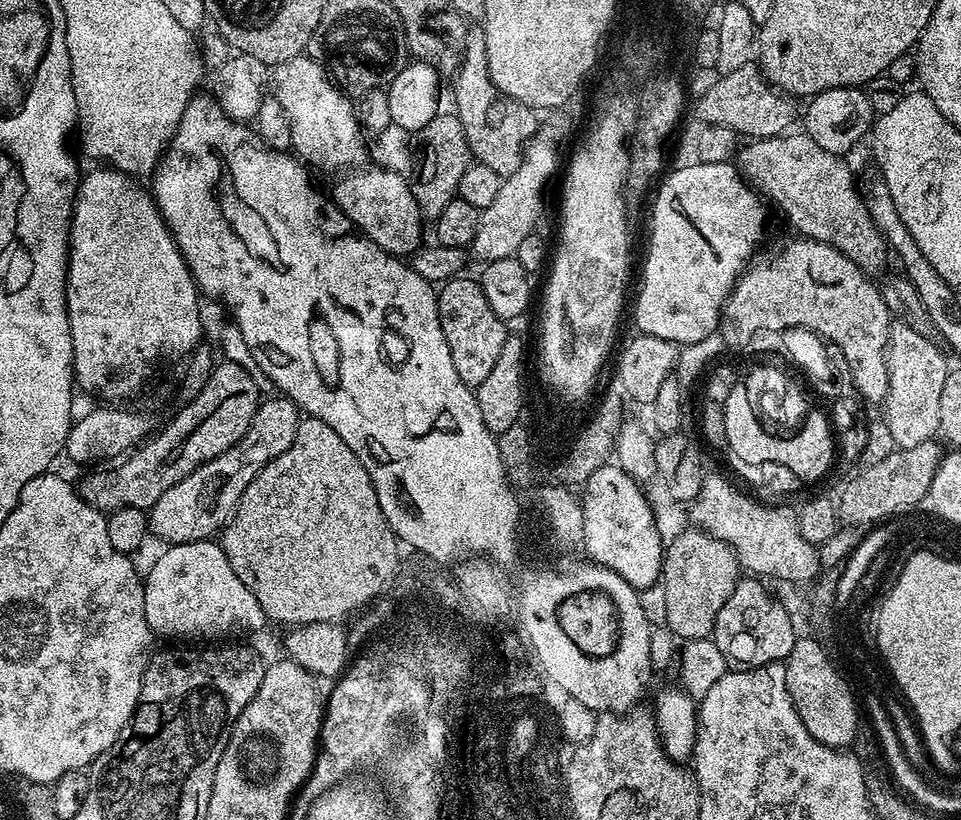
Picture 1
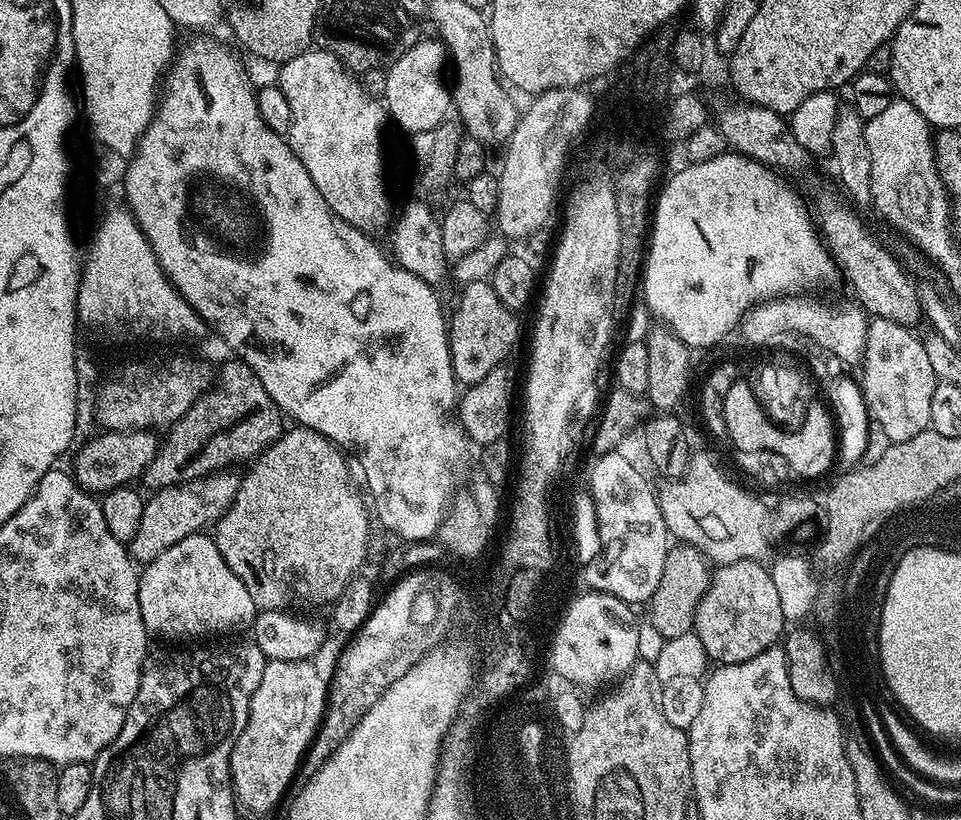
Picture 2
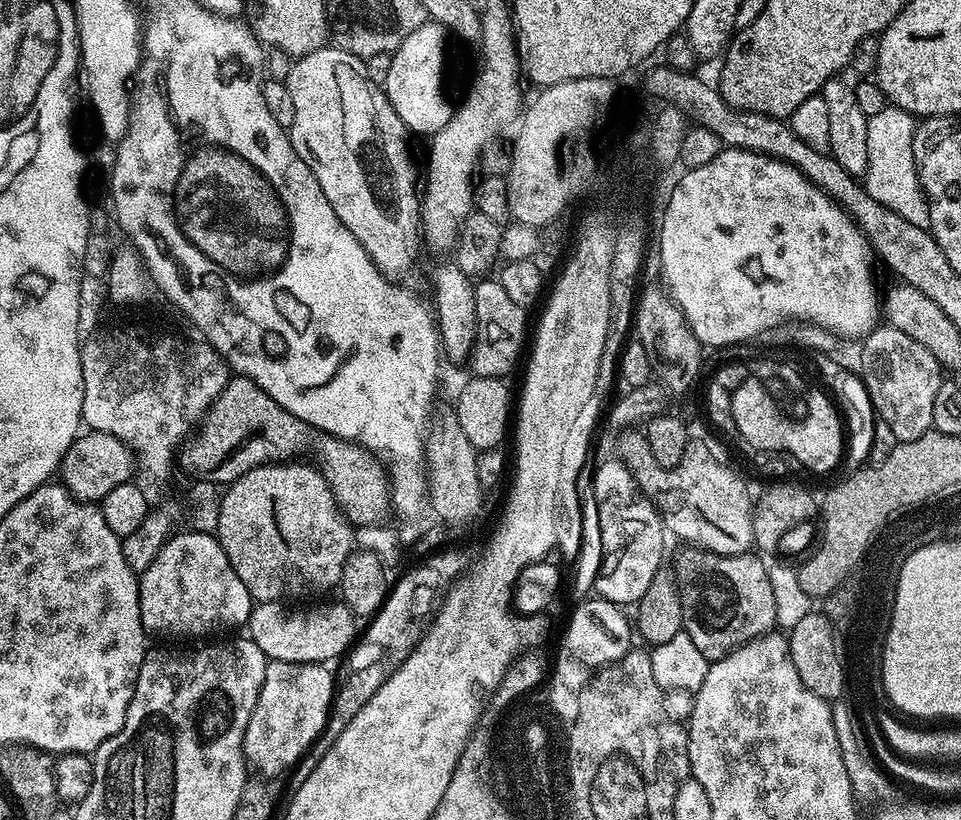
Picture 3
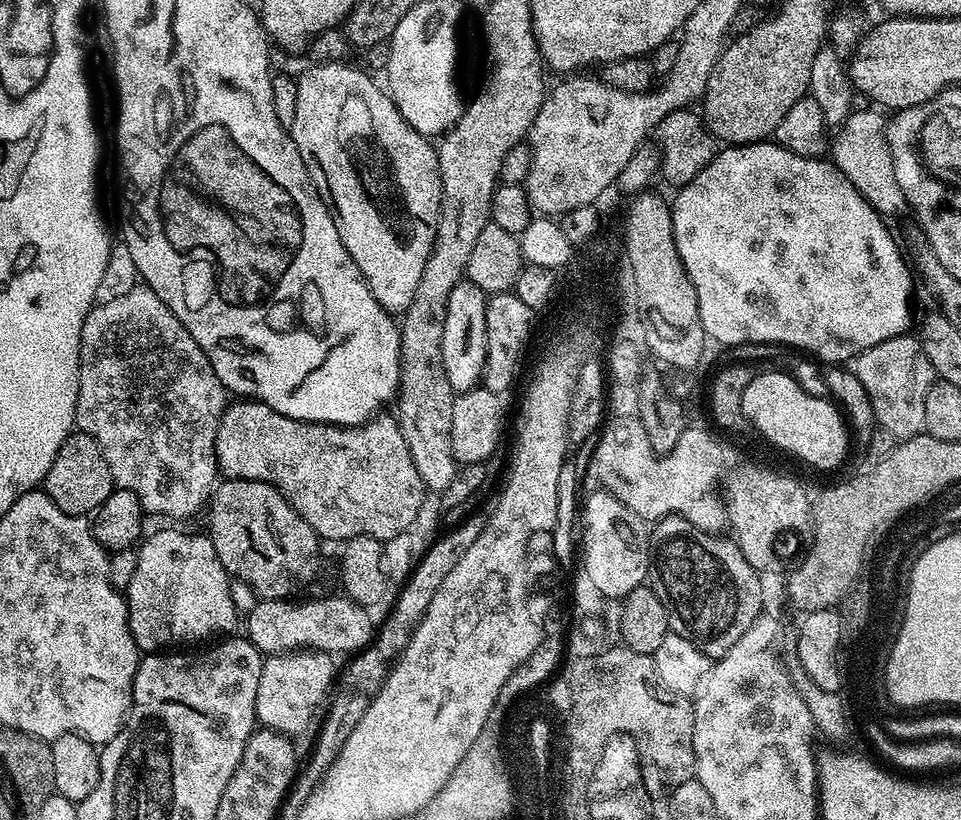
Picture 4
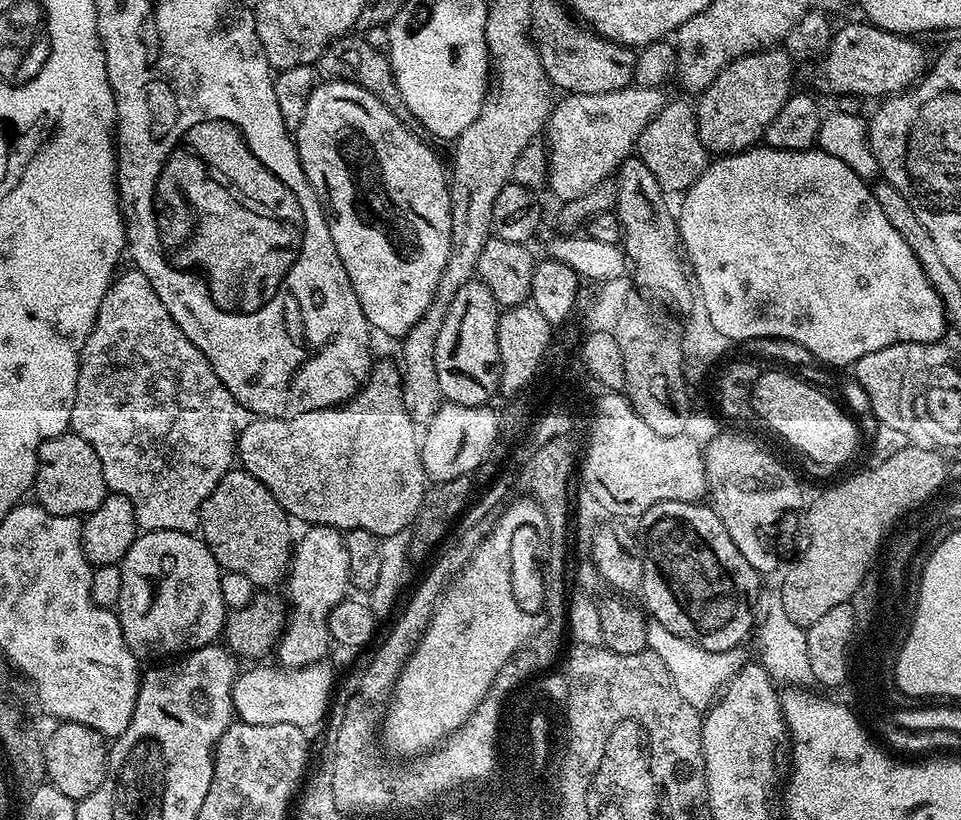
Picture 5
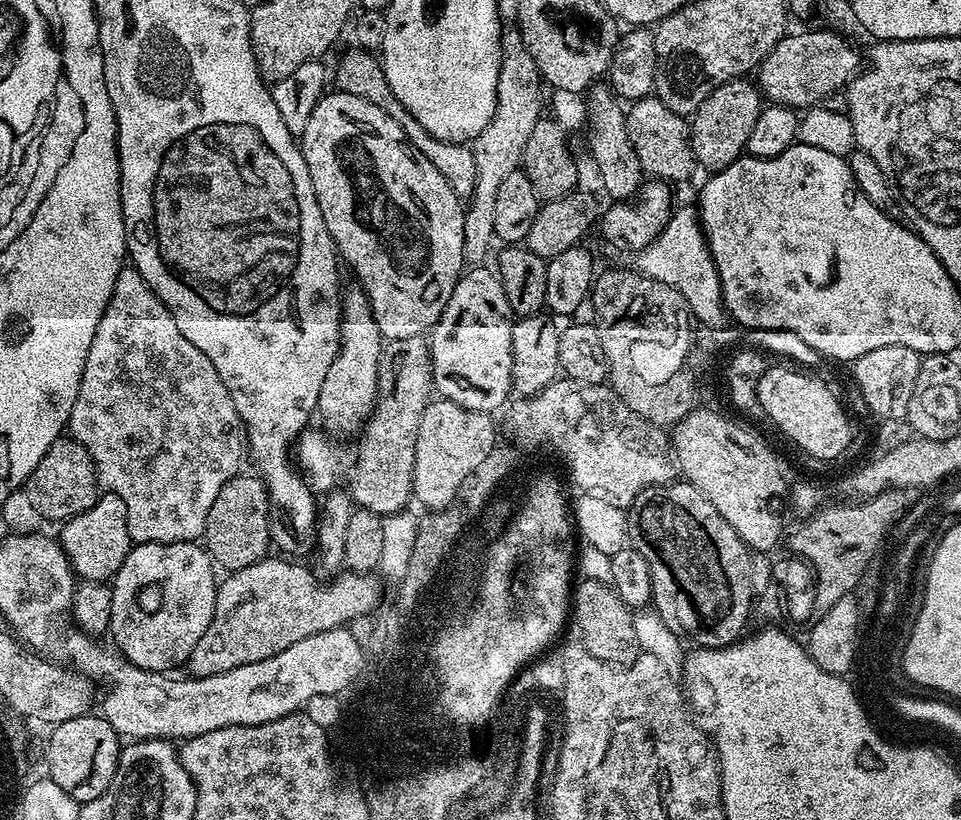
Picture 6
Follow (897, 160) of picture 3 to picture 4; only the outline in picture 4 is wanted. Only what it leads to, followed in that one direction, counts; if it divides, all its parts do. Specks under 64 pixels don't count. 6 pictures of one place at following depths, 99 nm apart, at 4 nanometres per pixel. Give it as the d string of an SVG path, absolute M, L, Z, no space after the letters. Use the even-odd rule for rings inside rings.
M870 107L861 112L851 111L843 124L835 129L830 140L830 159L846 178L850 178L859 192L870 202L870 206L885 217L891 218L895 212L905 211L902 186L894 176L892 151L886 142L886 116L883 111Z

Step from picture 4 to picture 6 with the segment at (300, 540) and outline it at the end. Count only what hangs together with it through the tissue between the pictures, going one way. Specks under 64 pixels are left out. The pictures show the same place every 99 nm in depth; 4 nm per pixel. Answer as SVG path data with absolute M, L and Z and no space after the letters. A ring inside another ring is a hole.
M237 474L218 490L210 514L206 514L206 526L202 537L203 547L217 565L228 572L237 572L269 555L272 544L274 509L268 498L268 487L259 475Z

